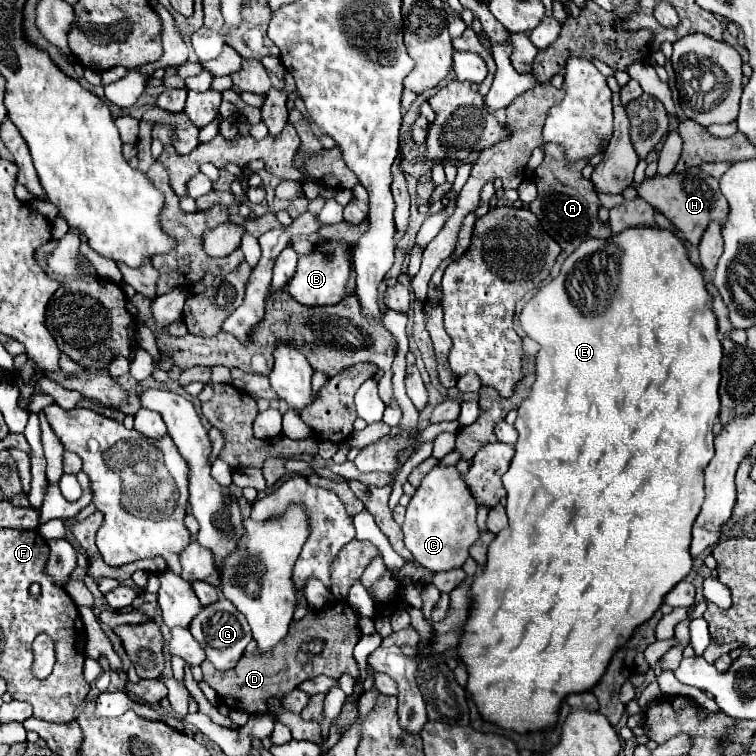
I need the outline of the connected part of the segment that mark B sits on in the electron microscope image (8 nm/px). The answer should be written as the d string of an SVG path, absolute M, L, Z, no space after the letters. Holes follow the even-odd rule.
M324 240L314 244L314 250L306 256L298 258L298 268L294 278L288 284L288 292L301 304L308 306L334 305L346 298L350 280L350 262L348 262L348 246L336 240ZM318 248L330 248L328 252L320 252Z

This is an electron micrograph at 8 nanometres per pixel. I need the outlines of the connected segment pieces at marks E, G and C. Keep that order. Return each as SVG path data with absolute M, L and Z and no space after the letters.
M660 226L626 228L626 232L618 232L610 238L584 240L574 254L564 260L560 276L542 286L526 302L520 312L520 326L528 338L540 344L540 350L536 354L536 382L532 384L528 398L520 404L514 424L518 430L516 454L504 474L504 488L508 492L506 512L510 524L508 530L502 530L488 546L486 568L472 580L474 604L470 608L464 636L458 644L458 654L468 668L466 690L472 694L480 714L506 730L524 734L552 726L566 694L590 690L604 674L612 654L632 636L634 628L646 622L660 608L664 594L690 572L690 528L704 502L702 472L714 456L712 426L720 412L718 384L722 344L704 272L690 262L684 242L672 230Z
M226 598L214 602L210 606L204 606L202 612L192 620L190 632L202 644L202 648L206 652L206 660L210 660L214 664L214 668L218 668L218 670L234 668L238 664L240 656L244 654L244 648L252 640L246 618Z
M436 466L434 472L424 476L420 488L406 508L402 532L404 544L412 552L414 560L418 560L430 572L448 572L466 562L468 548L480 536L476 526L476 500L454 466Z

